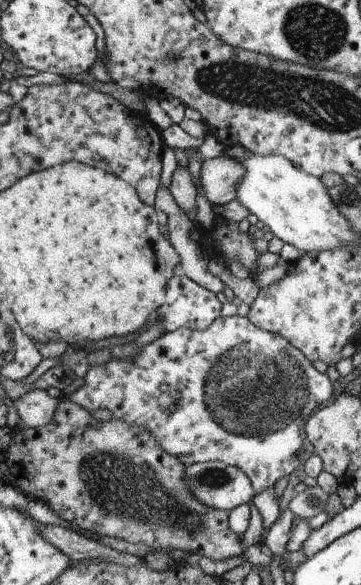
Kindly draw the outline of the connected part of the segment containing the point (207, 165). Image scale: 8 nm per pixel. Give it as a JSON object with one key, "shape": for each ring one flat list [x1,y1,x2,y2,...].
{"shape":[[222,152,217,157,204,159,200,167,199,185,210,205,225,205,235,199,235,183,245,175,239,160]]}

